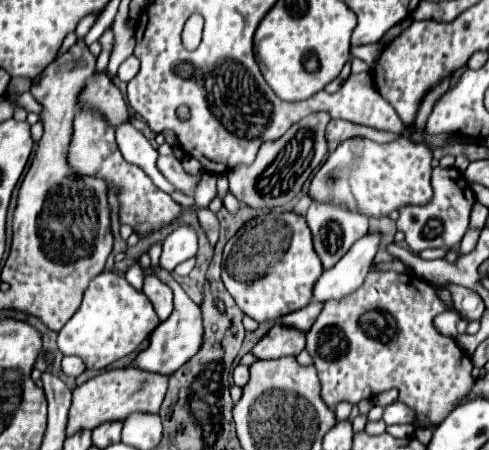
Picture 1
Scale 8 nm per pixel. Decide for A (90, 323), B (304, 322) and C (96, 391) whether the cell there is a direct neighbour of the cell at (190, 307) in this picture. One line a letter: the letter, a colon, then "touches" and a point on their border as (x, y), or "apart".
A: touches (155, 328)
B: apart
C: touches (148, 371)

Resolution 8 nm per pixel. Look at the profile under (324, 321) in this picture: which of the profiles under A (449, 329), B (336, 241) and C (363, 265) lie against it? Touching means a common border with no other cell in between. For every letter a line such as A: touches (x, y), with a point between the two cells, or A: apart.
A: touches (437, 329)
B: apart
C: touches (349, 293)

